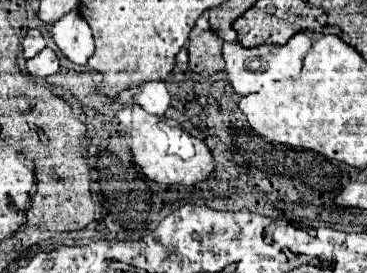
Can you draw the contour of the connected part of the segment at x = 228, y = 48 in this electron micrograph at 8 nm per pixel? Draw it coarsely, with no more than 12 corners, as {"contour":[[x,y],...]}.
{"contour":[[312,41],[224,43],[224,75],[238,95],[300,75]]}

